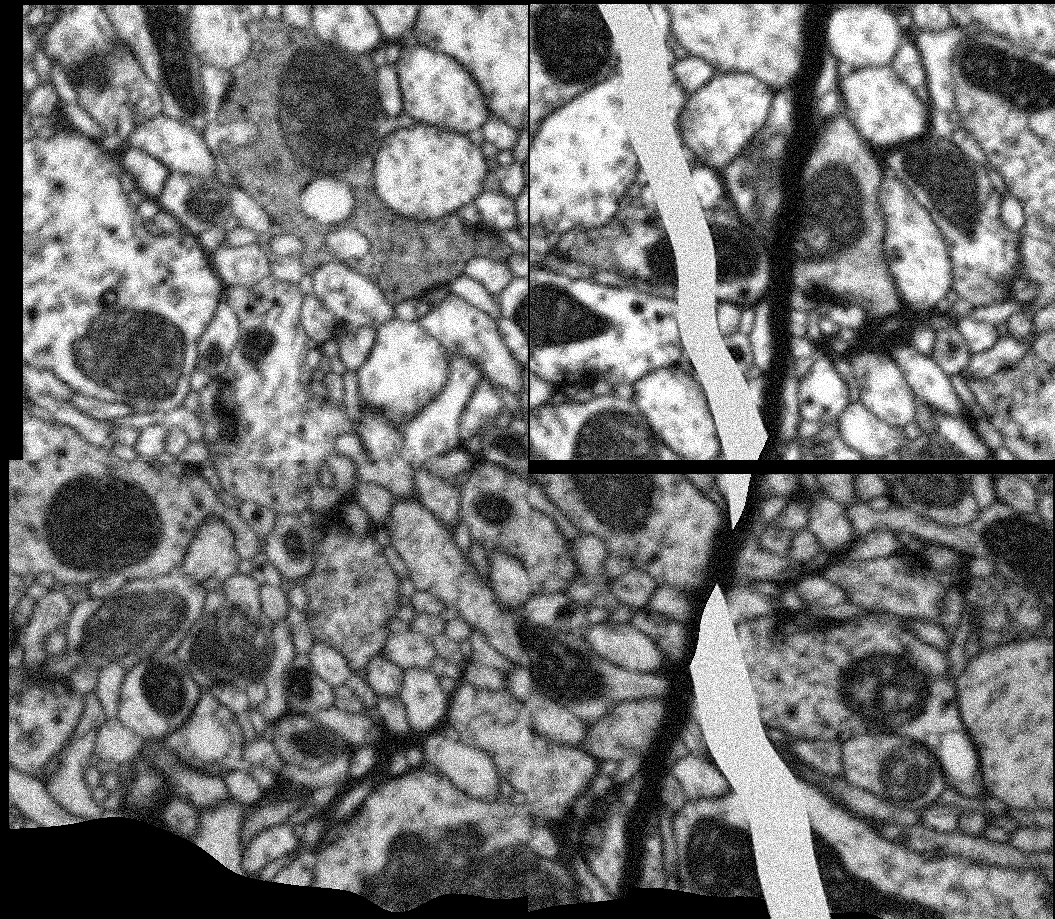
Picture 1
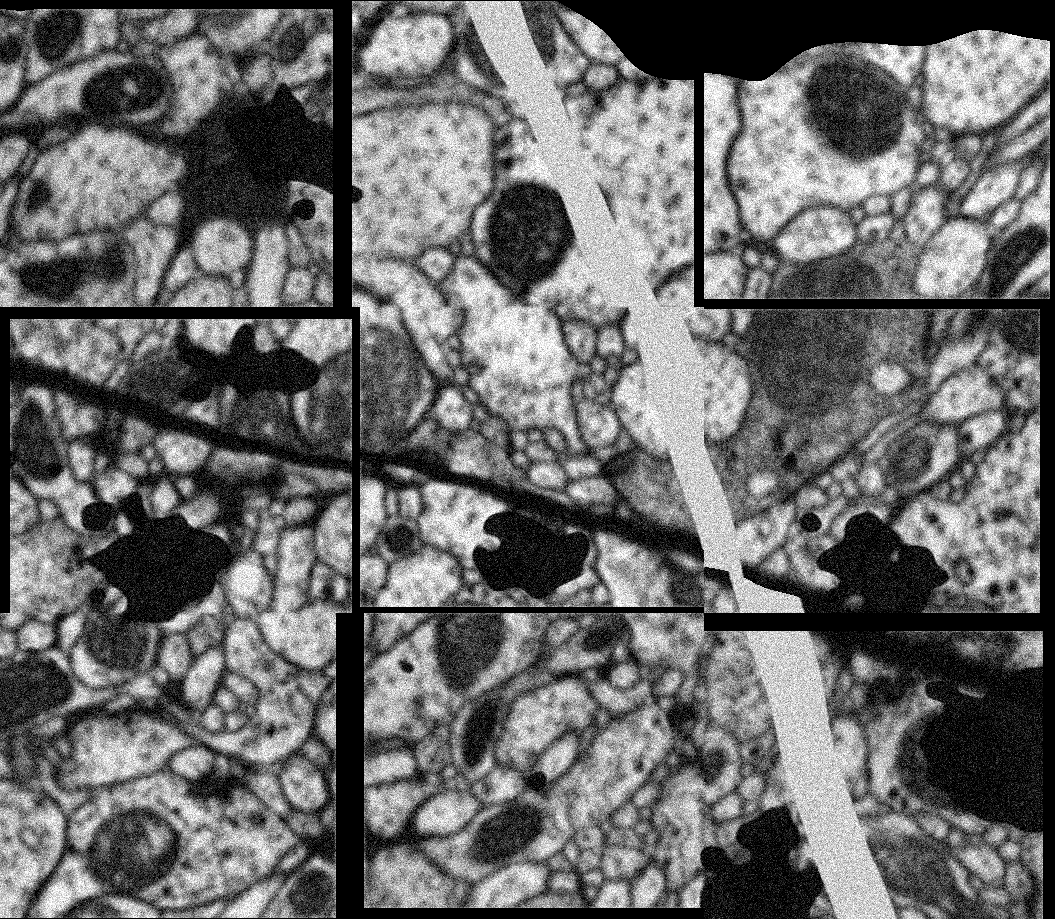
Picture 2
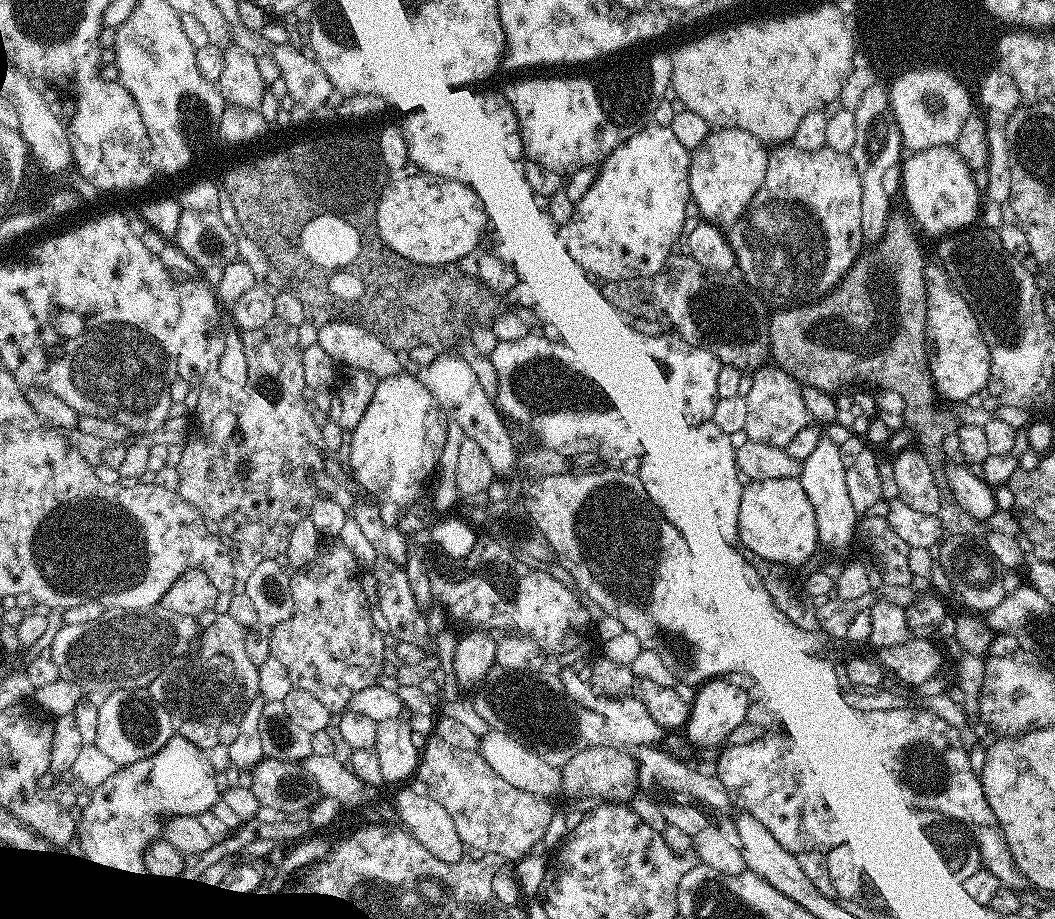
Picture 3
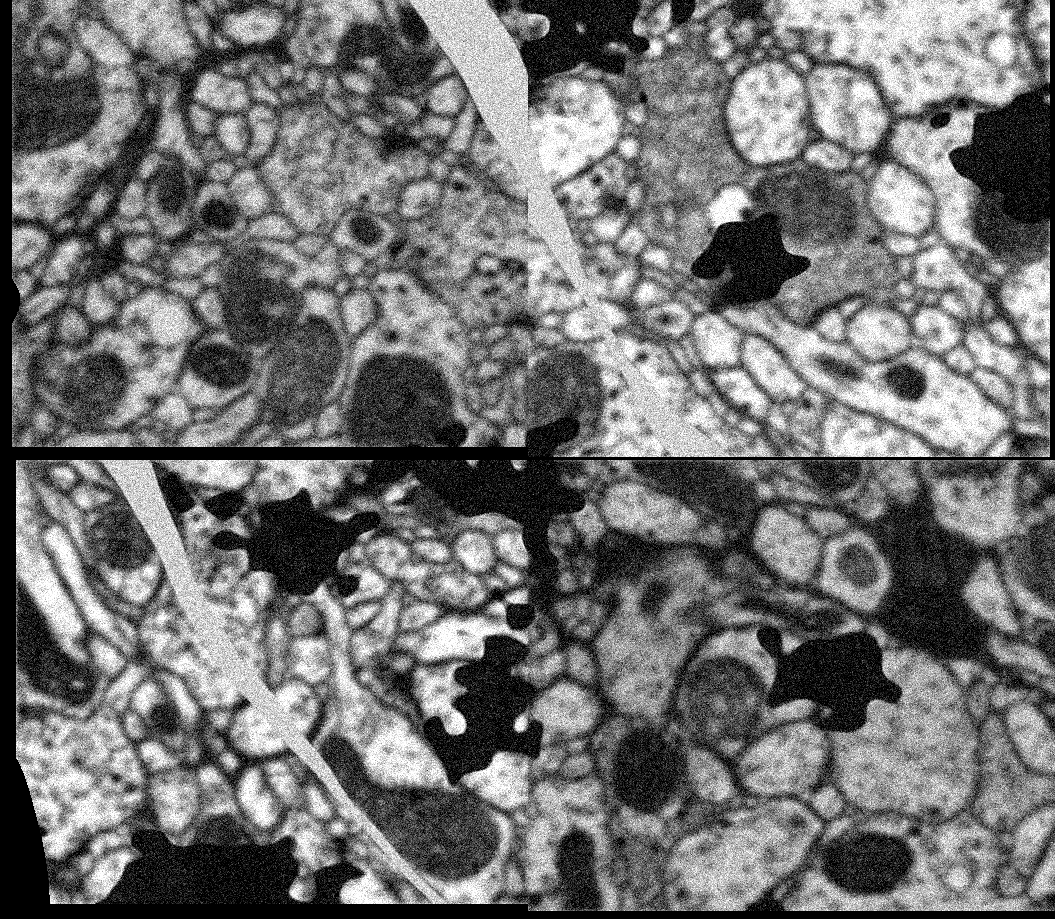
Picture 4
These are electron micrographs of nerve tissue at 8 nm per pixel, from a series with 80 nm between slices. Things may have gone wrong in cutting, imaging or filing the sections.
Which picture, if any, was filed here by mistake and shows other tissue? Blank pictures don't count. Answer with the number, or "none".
none

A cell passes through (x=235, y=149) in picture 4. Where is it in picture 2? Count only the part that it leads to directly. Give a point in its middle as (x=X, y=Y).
(x=646, y=891)

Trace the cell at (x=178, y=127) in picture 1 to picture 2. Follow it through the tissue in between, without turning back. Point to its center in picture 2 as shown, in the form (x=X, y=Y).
(x=966, y=394)

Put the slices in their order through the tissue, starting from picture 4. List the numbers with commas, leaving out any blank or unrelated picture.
4, 3, 1, 2

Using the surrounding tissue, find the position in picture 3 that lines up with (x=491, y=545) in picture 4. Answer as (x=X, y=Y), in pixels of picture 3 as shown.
(x=923, y=514)

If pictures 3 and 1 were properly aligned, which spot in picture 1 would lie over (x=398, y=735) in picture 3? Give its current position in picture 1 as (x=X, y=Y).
(x=425, y=685)

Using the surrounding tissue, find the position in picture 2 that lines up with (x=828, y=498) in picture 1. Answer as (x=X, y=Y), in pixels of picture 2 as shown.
(x=203, y=670)

